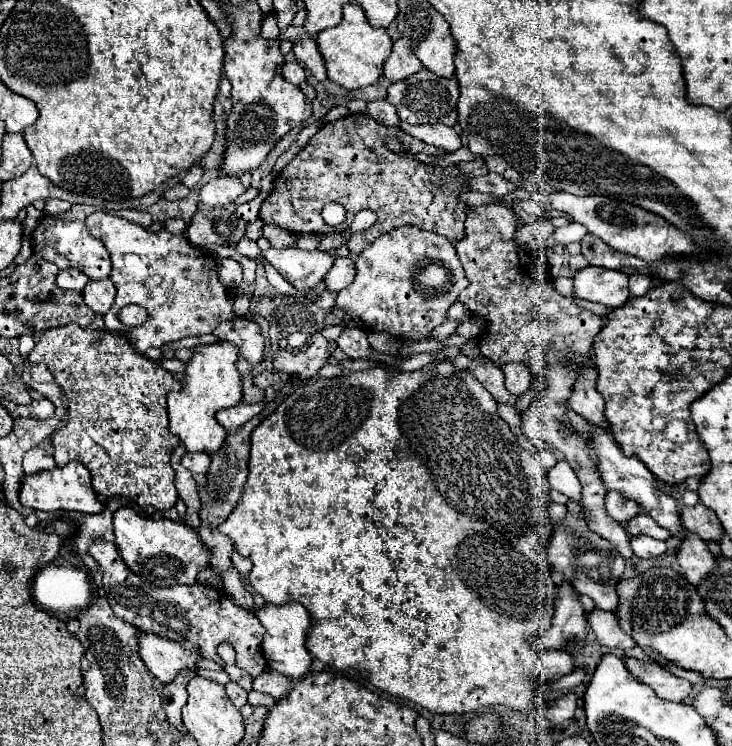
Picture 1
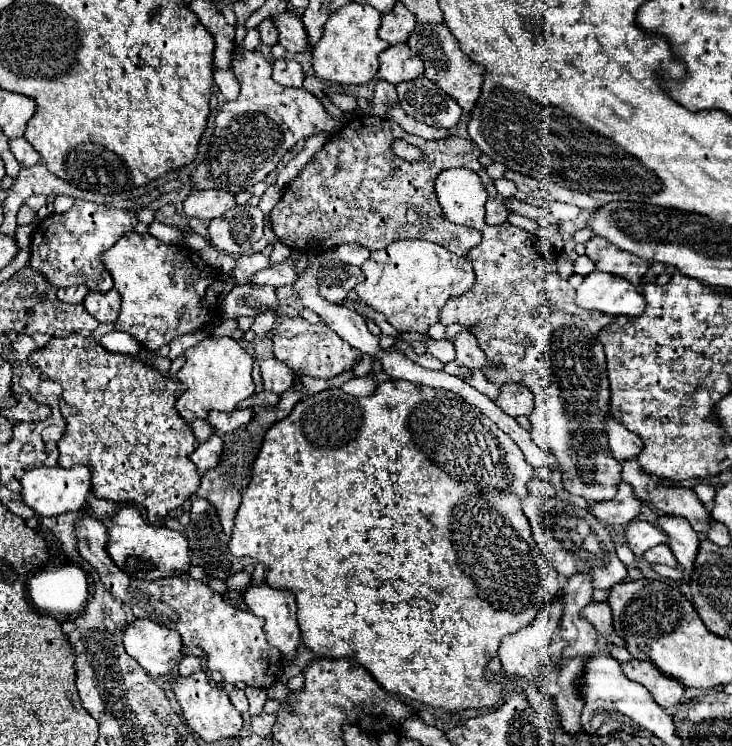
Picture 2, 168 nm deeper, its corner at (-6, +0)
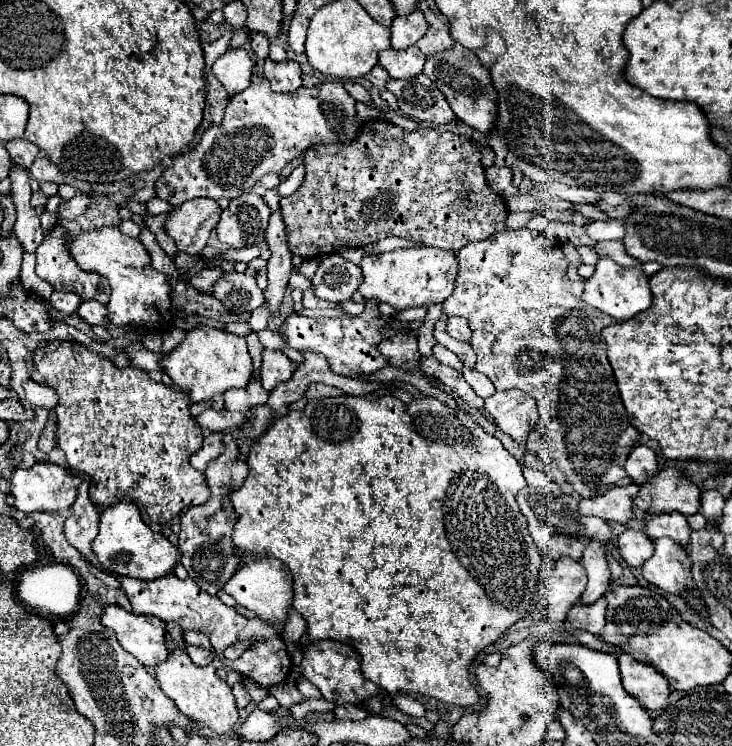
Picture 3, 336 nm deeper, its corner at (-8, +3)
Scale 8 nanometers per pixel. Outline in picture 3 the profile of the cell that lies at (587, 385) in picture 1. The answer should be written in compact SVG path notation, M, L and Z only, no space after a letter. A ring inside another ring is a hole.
M640 444L632 450L624 468L626 468L628 476L632 478L632 482L638 486L648 484L648 480L652 480L652 476L656 476L656 472L660 470L656 452L652 448L648 448L646 444Z

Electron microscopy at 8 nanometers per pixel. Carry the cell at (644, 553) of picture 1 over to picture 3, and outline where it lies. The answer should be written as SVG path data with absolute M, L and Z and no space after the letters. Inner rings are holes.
M660 538L654 542L654 556L642 566L642 576L650 584L662 588L666 594L684 598L688 592L692 592L696 598L700 598L704 610L708 610L692 580L690 568L692 564L688 552L682 550L682 546L676 540Z

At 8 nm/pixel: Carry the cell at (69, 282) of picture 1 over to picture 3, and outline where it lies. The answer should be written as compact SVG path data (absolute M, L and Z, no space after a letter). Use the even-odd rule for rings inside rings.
M52 292L50 296L50 304L60 310L60 312L76 312L76 308L80 306L80 298L72 296L72 292Z

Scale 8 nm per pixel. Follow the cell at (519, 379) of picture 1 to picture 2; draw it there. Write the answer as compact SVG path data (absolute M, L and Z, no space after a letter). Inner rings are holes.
M506 383L506 385L502 385L502 393L496 399L496 405L504 413L518 417L518 415L530 415L532 413L532 407L534 407L532 399L534 399L534 395L526 385Z

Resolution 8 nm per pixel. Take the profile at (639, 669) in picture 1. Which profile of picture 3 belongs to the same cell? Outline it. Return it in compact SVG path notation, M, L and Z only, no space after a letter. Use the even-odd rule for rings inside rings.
M628 654L618 656L618 666L620 666L624 690L630 696L634 696L642 708L654 712L666 706L670 688L668 688L668 680L664 680L660 672L656 672L650 664L638 662Z

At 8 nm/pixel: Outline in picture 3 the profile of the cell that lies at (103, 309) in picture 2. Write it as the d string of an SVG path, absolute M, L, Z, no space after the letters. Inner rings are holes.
M86 300L78 308L78 316L90 326L104 326L104 324L108 324L106 314L108 314L106 306L104 304L96 304L96 300Z

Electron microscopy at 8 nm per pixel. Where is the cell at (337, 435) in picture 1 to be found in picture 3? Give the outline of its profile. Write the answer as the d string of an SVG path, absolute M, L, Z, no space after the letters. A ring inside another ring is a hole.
M336 396L336 398L324 398L324 400L310 400L302 410L292 410L286 416L274 420L274 424L270 424L270 428L250 446L250 454L248 454L248 468L250 474L248 478L238 486L238 488L230 488L230 500L234 504L234 512L238 516L238 522L234 526L232 532L232 542L240 548L244 548L246 552L252 554L264 554L264 556L274 556L280 562L284 562L294 578L294 608L304 616L306 624L308 624L308 636L310 640L336 640L336 642L344 642L350 644L360 658L364 658L362 662L362 674L366 680L372 680L374 684L378 684L382 690L394 694L394 692L416 692L422 696L430 696L436 700L442 700L446 704L456 704L456 706L472 706L478 704L478 692L476 688L470 684L468 680L468 666L472 664L472 660L476 658L476 654L480 650L484 650L488 644L494 644L514 622L518 622L522 616L526 616L526 612L530 610L530 604L534 600L534 592L536 592L536 582L538 582L538 574L540 574L540 552L536 548L536 544L532 542L532 536L528 532L528 522L524 518L524 514L520 512L518 504L516 504L516 494L526 486L526 480L522 476L522 468L518 464L518 460L502 446L502 442L498 438L494 438L492 434L488 434L484 428L476 426L472 422L472 418L468 418L462 412L450 412L450 408L442 402L438 402L436 398L422 398L422 400L412 400L410 404L404 404L402 400L398 400L396 396L382 396L378 400L368 400L364 396ZM456 478L456 490L448 490L452 480Z

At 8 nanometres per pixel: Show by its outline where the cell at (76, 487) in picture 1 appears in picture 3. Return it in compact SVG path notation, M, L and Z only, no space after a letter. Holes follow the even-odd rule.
M36 462L32 468L16 468L10 476L10 494L14 496L14 508L26 514L32 512L58 512L72 506L76 500L76 488L80 486L80 476L72 476L66 468L50 462Z

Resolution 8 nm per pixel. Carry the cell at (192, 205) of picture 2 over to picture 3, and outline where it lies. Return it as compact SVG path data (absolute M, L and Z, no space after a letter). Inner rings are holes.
M196 198L168 212L164 230L176 242L180 252L196 256L206 246L206 240L210 238L210 232L218 222L220 212L222 210L218 202L208 198Z

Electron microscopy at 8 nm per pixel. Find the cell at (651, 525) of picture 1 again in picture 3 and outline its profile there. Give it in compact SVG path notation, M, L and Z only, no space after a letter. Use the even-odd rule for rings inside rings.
M628 528L618 538L618 554L630 568L640 568L654 552L652 540L642 532Z

